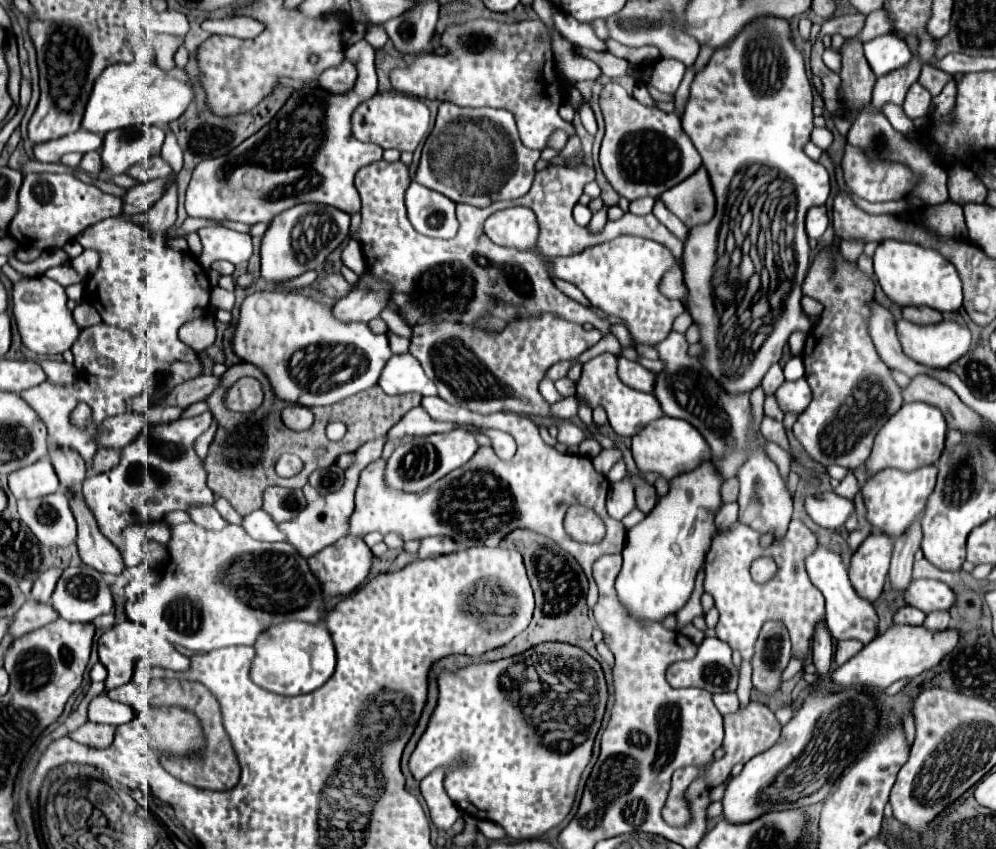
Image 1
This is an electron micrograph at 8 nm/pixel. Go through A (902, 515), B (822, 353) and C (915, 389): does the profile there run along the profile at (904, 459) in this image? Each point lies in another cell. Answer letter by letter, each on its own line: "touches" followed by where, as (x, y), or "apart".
A: touches (902, 469)
B: touches (879, 430)
C: touches (933, 405)

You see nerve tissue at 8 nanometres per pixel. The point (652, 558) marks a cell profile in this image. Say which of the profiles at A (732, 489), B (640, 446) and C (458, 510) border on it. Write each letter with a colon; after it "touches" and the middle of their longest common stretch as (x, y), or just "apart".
A: touches (720, 493)
B: touches (691, 470)
C: touches (624, 542)

